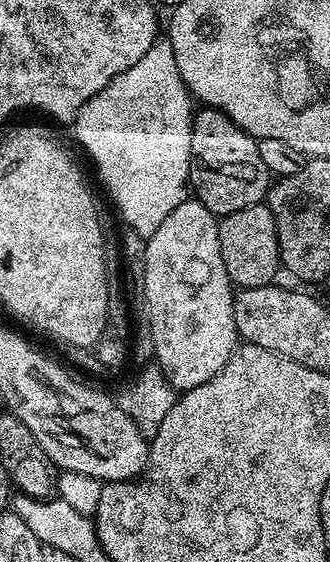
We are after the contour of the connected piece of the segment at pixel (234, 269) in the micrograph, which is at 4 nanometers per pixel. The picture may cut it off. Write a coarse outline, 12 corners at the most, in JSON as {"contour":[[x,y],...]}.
{"contour":[[266,204],[219,223],[232,286],[256,289],[281,269],[279,236]]}

